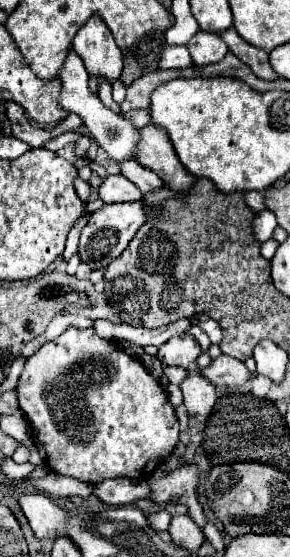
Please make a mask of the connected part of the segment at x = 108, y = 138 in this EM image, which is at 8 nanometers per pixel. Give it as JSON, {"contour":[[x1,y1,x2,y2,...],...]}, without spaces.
{"contour":[[70,47,68,49,68,57,60,69,60,75,62,79,62,95,60,95,60,105,66,109,66,111,72,111,72,113,78,113,84,121,84,125,90,129,90,133,94,135,96,143,112,157,112,159,118,159,118,161,124,161,124,159,132,159,134,155,134,147,138,145,138,129,122,119,120,113,112,113,110,109,106,109,102,105,102,101,92,95,92,91,88,89,88,73,84,69,84,63,80,61,80,57,76,55,76,51]]}

